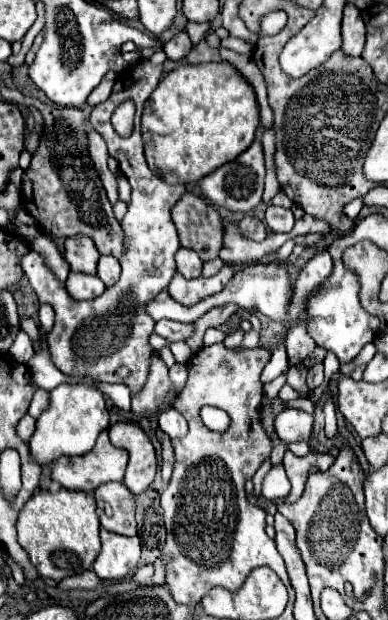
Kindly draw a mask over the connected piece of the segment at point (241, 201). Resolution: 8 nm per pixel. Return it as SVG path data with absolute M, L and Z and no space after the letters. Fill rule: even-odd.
M255 140L249 150L245 150L237 160L223 164L215 172L203 176L197 186L201 194L211 200L219 208L227 208L231 212L249 212L253 210L263 196L263 178L265 178L265 164L263 164L263 146L259 140Z

